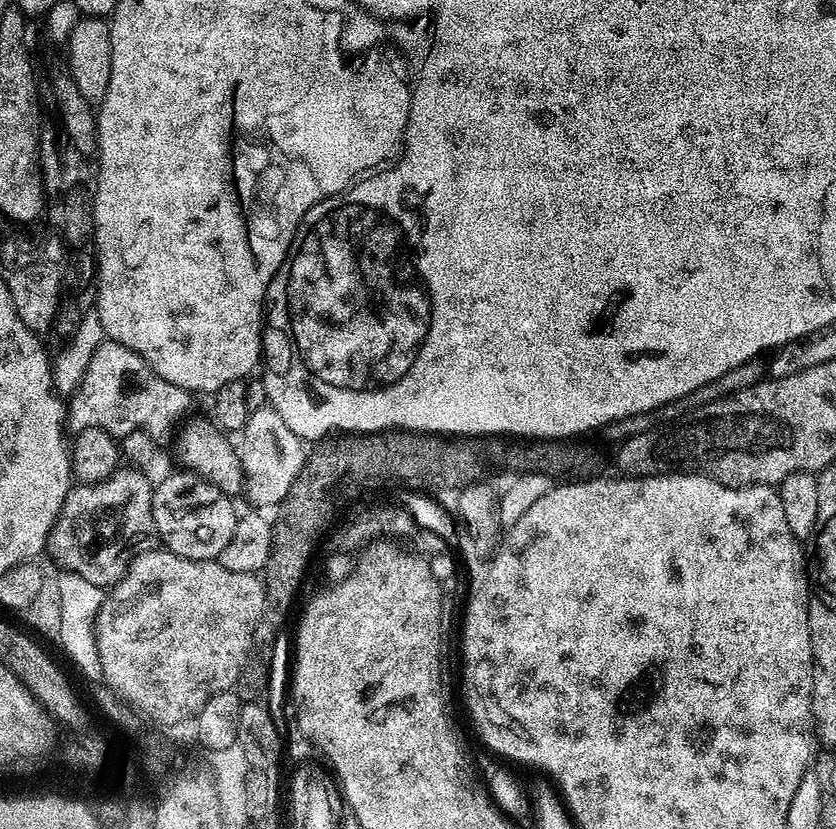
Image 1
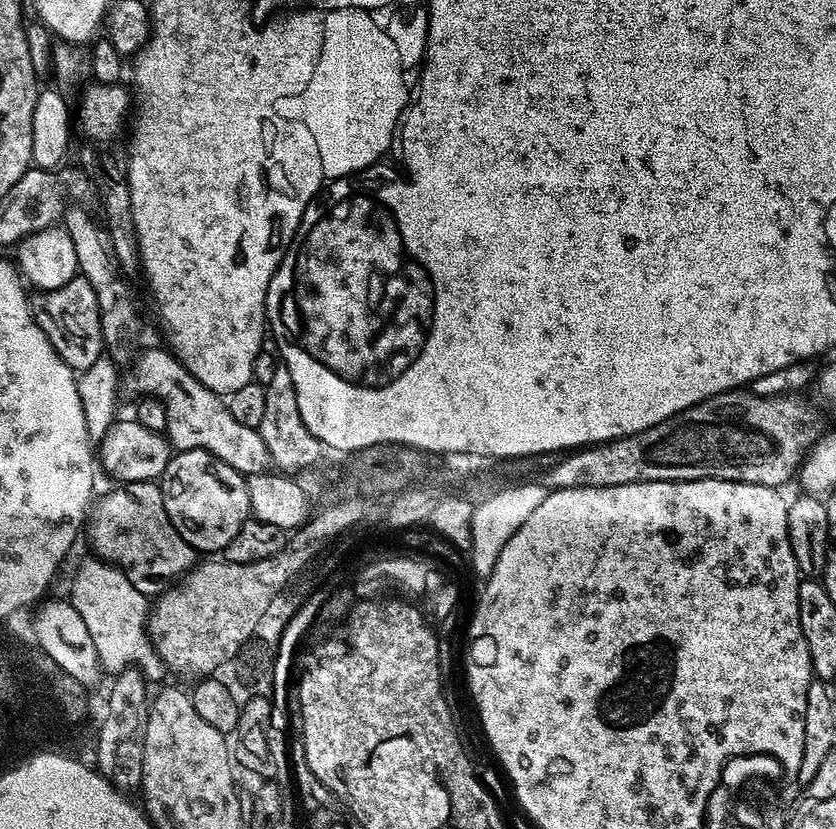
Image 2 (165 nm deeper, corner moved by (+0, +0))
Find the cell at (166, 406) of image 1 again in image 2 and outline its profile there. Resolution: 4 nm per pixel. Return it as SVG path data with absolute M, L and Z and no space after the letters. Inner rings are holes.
M167 347L144 350L131 367L132 384L138 391L148 396L156 395L164 403L164 412L168 415L166 435L176 452L201 448L216 457L221 465L234 469L245 478L273 467L272 455L266 450L266 442L262 442L259 431L237 422L234 414L230 414L225 397L202 386Z

